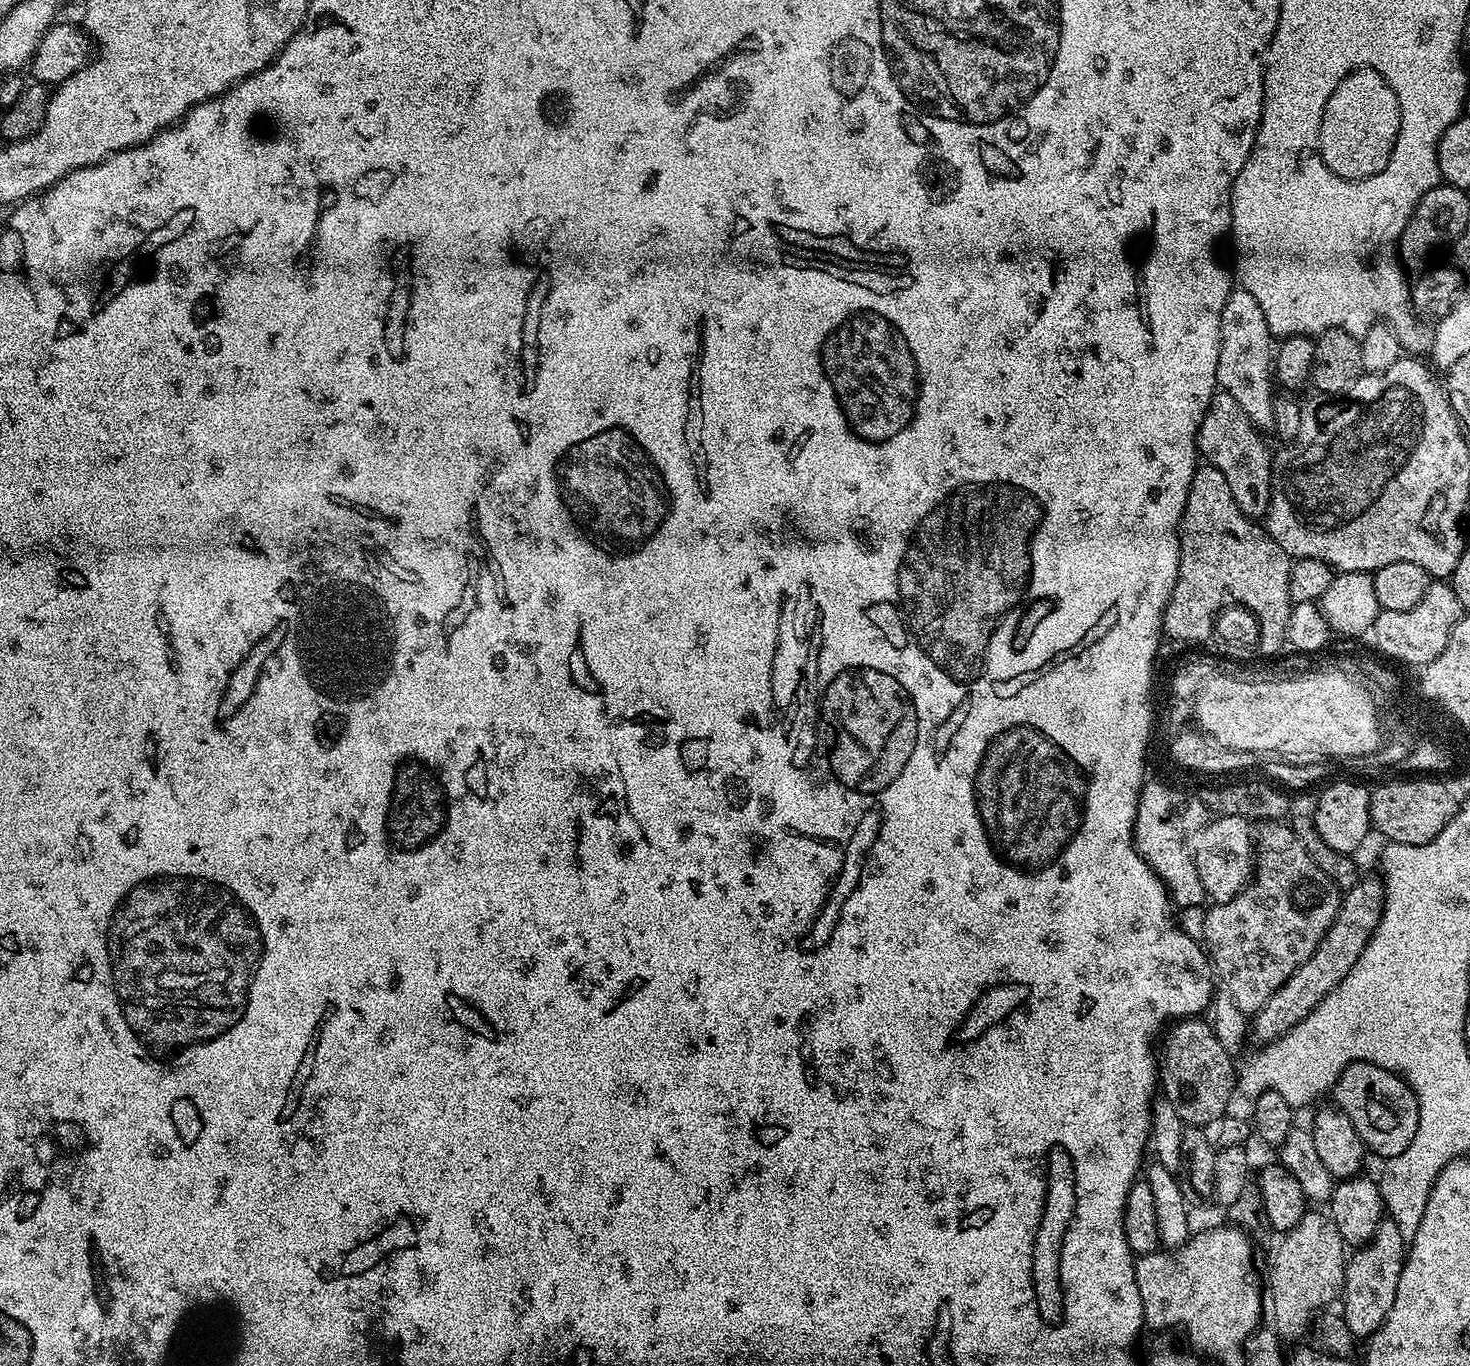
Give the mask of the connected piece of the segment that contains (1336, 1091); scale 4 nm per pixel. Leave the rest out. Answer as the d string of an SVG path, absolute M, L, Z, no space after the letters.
M1366 1062L1346 1066L1330 1089L1335 1107L1354 1122L1354 1130L1364 1140L1369 1153L1377 1152L1380 1158L1397 1156L1410 1146L1414 1130L1418 1130L1418 1098L1412 1087L1395 1072Z

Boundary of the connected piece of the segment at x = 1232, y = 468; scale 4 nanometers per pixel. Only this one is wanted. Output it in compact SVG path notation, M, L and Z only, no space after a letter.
M1219 391L1213 396L1211 405L1208 407L1208 413L1204 415L1204 420L1200 424L1200 433L1196 435L1196 446L1199 455L1203 459L1205 456L1208 459L1205 461L1211 467L1222 470L1238 510L1242 510L1242 514L1253 518L1263 517L1267 513L1268 501L1272 498L1272 461L1274 456L1271 451L1268 453L1268 448L1264 445L1264 440L1260 436L1263 436L1261 429L1256 428L1250 422L1246 410L1242 406L1238 406L1236 399L1224 391Z

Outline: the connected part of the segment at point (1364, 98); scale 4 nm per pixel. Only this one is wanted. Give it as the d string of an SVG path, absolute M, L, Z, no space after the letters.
M1353 72L1336 87L1320 119L1320 154L1334 174L1365 180L1388 166L1400 133L1400 103L1389 84L1364 84L1365 73Z

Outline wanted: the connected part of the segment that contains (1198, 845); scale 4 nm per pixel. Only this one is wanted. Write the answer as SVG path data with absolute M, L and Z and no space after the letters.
M1218 816L1211 819L1192 840L1192 857L1205 895L1215 903L1232 900L1254 874L1255 841L1251 823L1243 816Z

